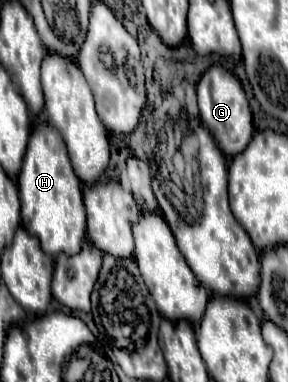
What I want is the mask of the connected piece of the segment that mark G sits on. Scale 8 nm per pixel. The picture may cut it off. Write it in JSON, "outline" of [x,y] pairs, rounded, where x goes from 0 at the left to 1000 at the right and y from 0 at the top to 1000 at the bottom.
{"outline":[[[740,170],[726,175],[705,202],[684,217],[684,270],[691,270],[691,312],[698,327],[747,359],[760,390],[774,395],[781,411],[816,411],[816,401],[837,401],[858,374],[872,369],[878,353],[878,306],[865,285],[858,249],[823,212],[788,181]]]}

